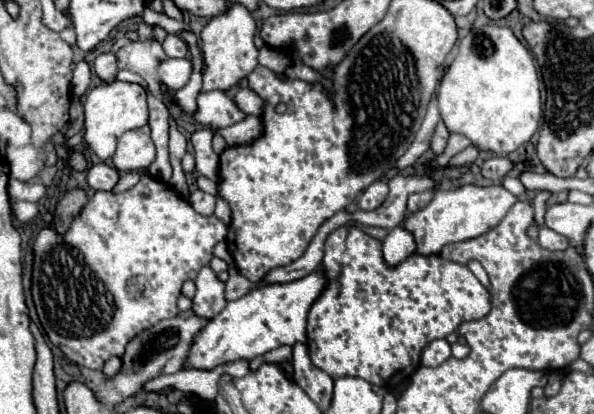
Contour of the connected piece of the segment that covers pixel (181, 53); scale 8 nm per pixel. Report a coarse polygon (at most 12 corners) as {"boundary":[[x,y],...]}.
{"boundary":[[178,34],[162,42],[168,58],[186,58],[188,46]]}

